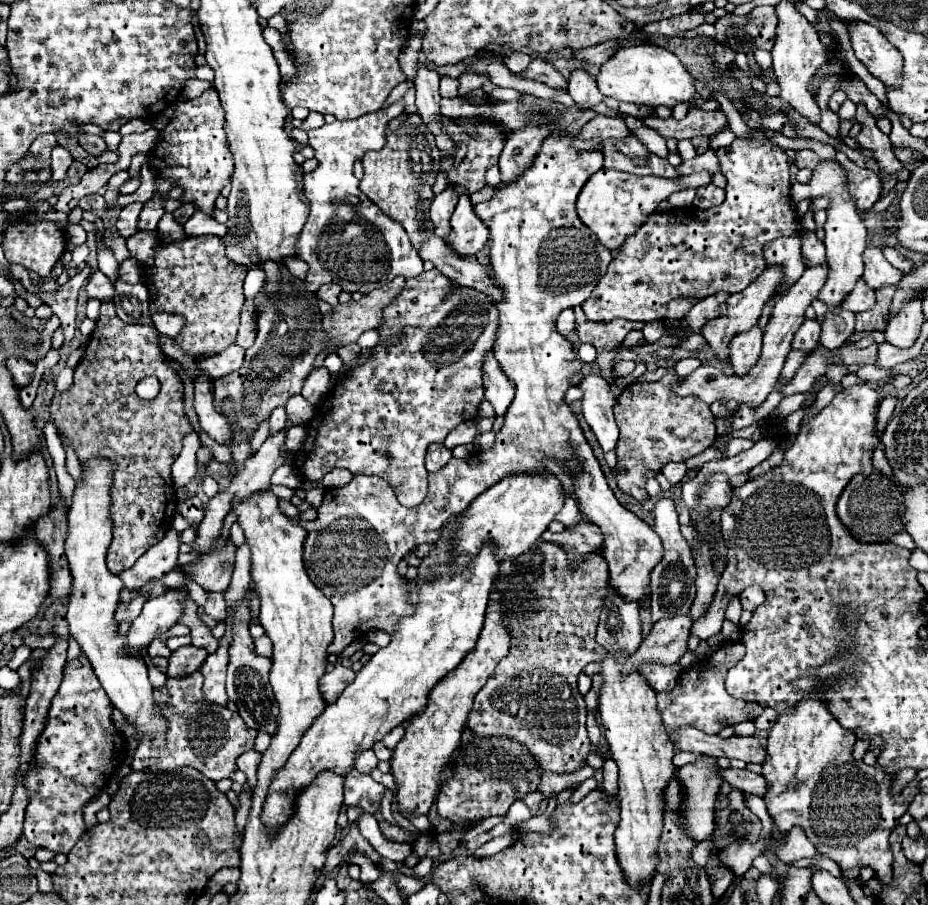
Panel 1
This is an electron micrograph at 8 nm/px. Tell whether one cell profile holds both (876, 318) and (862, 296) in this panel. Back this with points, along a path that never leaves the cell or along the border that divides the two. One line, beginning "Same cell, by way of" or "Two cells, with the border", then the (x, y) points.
Two cells, with the border (855, 315), (871, 310), (876, 305), (877, 298), (875, 295), (875, 291)

